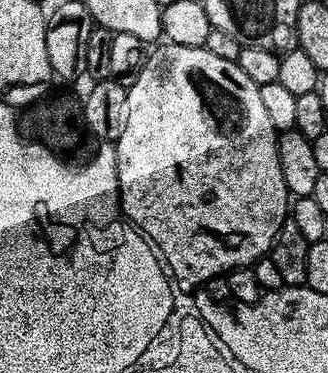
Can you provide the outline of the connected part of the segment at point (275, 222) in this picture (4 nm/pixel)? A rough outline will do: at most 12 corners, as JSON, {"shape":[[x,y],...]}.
{"shape":[[162,44],[127,89],[118,197],[182,288],[288,220],[260,86]]}

